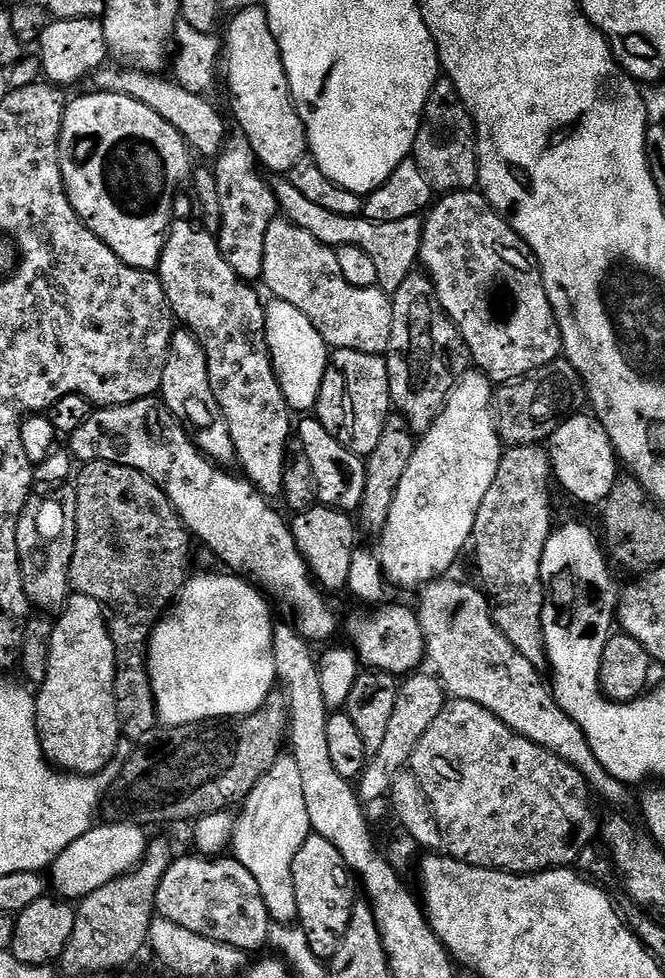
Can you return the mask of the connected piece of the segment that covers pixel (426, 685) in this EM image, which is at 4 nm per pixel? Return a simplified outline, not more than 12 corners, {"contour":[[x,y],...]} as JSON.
{"contour":[[412,674],[398,687],[382,750],[358,777],[371,806],[446,703],[435,675]]}

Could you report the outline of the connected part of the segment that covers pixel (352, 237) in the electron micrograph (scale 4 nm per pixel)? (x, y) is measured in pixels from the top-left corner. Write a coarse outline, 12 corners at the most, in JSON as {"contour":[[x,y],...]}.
{"contour":[[287,178],[271,181],[289,222],[338,249],[358,246],[393,293],[420,258],[420,216],[373,224],[330,214]]}

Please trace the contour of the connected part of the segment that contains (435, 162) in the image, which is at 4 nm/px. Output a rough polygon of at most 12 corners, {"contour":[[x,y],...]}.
{"contour":[[430,90],[411,159],[437,193],[477,187],[476,123]]}

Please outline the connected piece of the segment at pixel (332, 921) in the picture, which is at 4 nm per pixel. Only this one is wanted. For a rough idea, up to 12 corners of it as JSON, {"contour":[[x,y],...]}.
{"contour":[[326,838],[294,858],[298,927],[331,961],[357,885]]}

